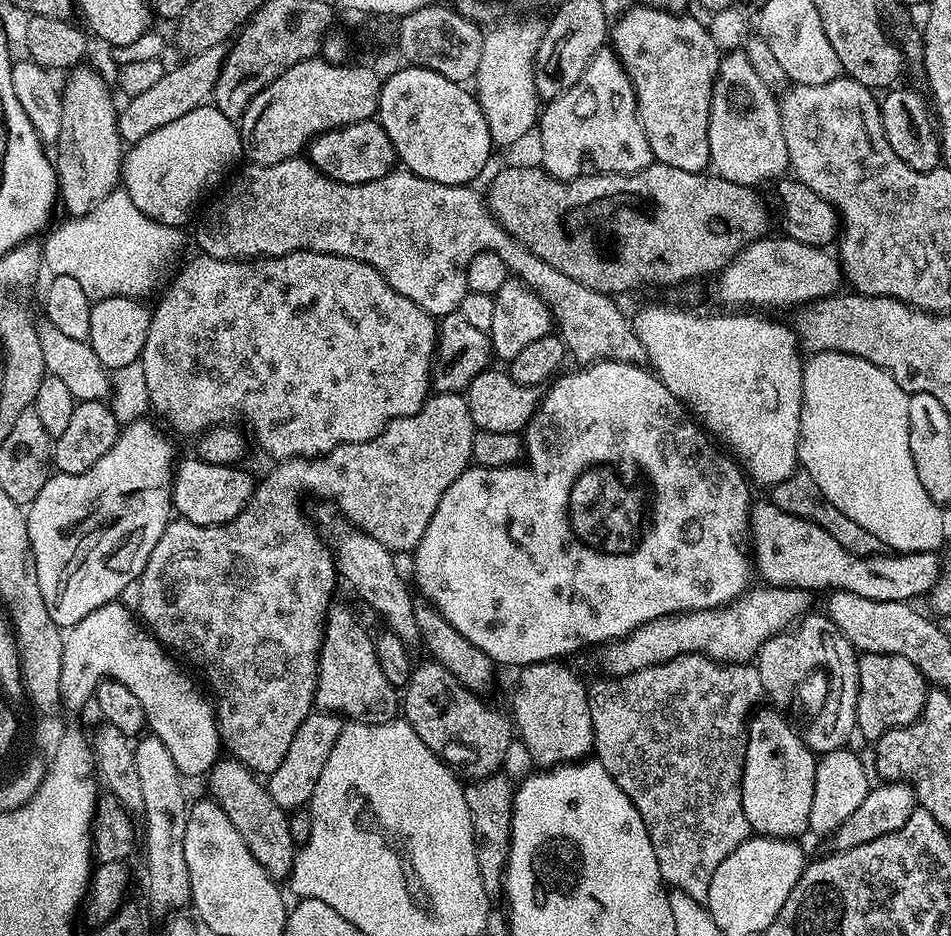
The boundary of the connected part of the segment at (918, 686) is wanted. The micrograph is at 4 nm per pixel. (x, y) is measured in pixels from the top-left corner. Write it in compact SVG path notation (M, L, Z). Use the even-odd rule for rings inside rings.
M865 652L856 661L856 673L858 698L855 731L861 732L868 742L882 738L882 734L886 734L892 728L901 728L920 719L930 685L918 670L918 666L910 662L910 658L902 658L893 652Z

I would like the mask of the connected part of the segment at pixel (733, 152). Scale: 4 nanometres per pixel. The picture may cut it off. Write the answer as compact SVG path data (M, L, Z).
M743 50L720 56L720 68L716 71L716 81L712 87L708 137L711 167L715 175L724 180L760 186L763 180L775 181L789 171L777 97L773 89L758 78Z

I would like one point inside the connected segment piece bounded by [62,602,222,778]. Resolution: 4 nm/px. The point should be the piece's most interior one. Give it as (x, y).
(109, 643)

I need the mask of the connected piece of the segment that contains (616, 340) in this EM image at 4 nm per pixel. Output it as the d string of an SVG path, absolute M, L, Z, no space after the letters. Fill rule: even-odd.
M293 158L291 160L283 160L277 164L257 164L253 163L252 168L248 168L224 193L220 196L220 201L209 210L204 216L204 221L196 228L196 244L201 253L205 256L213 256L219 260L243 260L245 258L267 258L269 256L285 256L291 252L321 252L322 254L334 254L342 258L354 258L358 262L366 262L370 266L374 266L374 270L378 270L382 274L382 278L386 278L386 282L394 290L398 290L398 294L406 294L406 298L410 298L410 302L414 302L422 310L426 310L433 318L439 318L457 311L460 306L460 297L462 295L462 281L465 279L468 263L479 254L479 252L493 252L498 254L498 258L502 258L502 262L506 262L509 273L521 284L525 284L527 288L532 289L537 296L542 297L548 307L552 309L552 319L557 325L564 324L564 332L562 331L562 339L566 345L567 351L572 352L580 359L581 365L587 366L596 363L597 360L617 360L618 362L626 362L627 364L643 365L648 359L646 350L642 346L642 342L636 337L636 331L632 329L632 321L624 312L615 304L613 297L606 292L598 290L590 290L586 286L582 286L578 282L574 282L574 278L566 278L566 274L562 274L562 270L554 270L554 266L550 266L550 262L542 262L542 258L538 258L534 254L530 254L530 250L526 250L526 246L514 239L505 228L492 216L492 211L488 209L487 199L483 195L480 196L475 192L475 187L465 186L463 184L439 184L438 182L430 182L424 180L420 176L407 170L393 170L388 175L383 176L381 180L374 182L366 182L365 184L343 184L337 180L331 180L326 174L322 174L315 168L307 158Z

